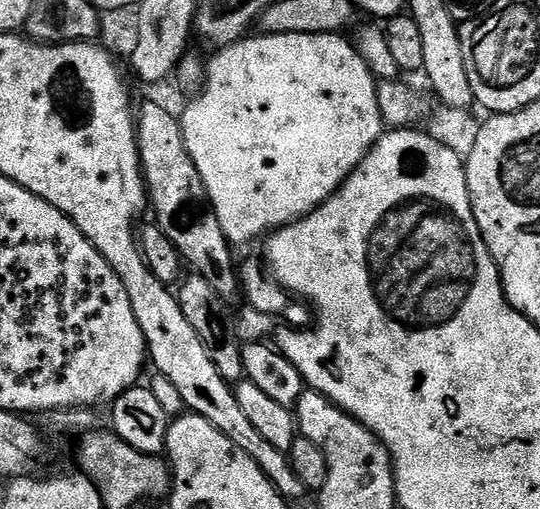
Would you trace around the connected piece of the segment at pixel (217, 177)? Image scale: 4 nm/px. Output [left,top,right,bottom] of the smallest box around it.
[180,33,384,243]

